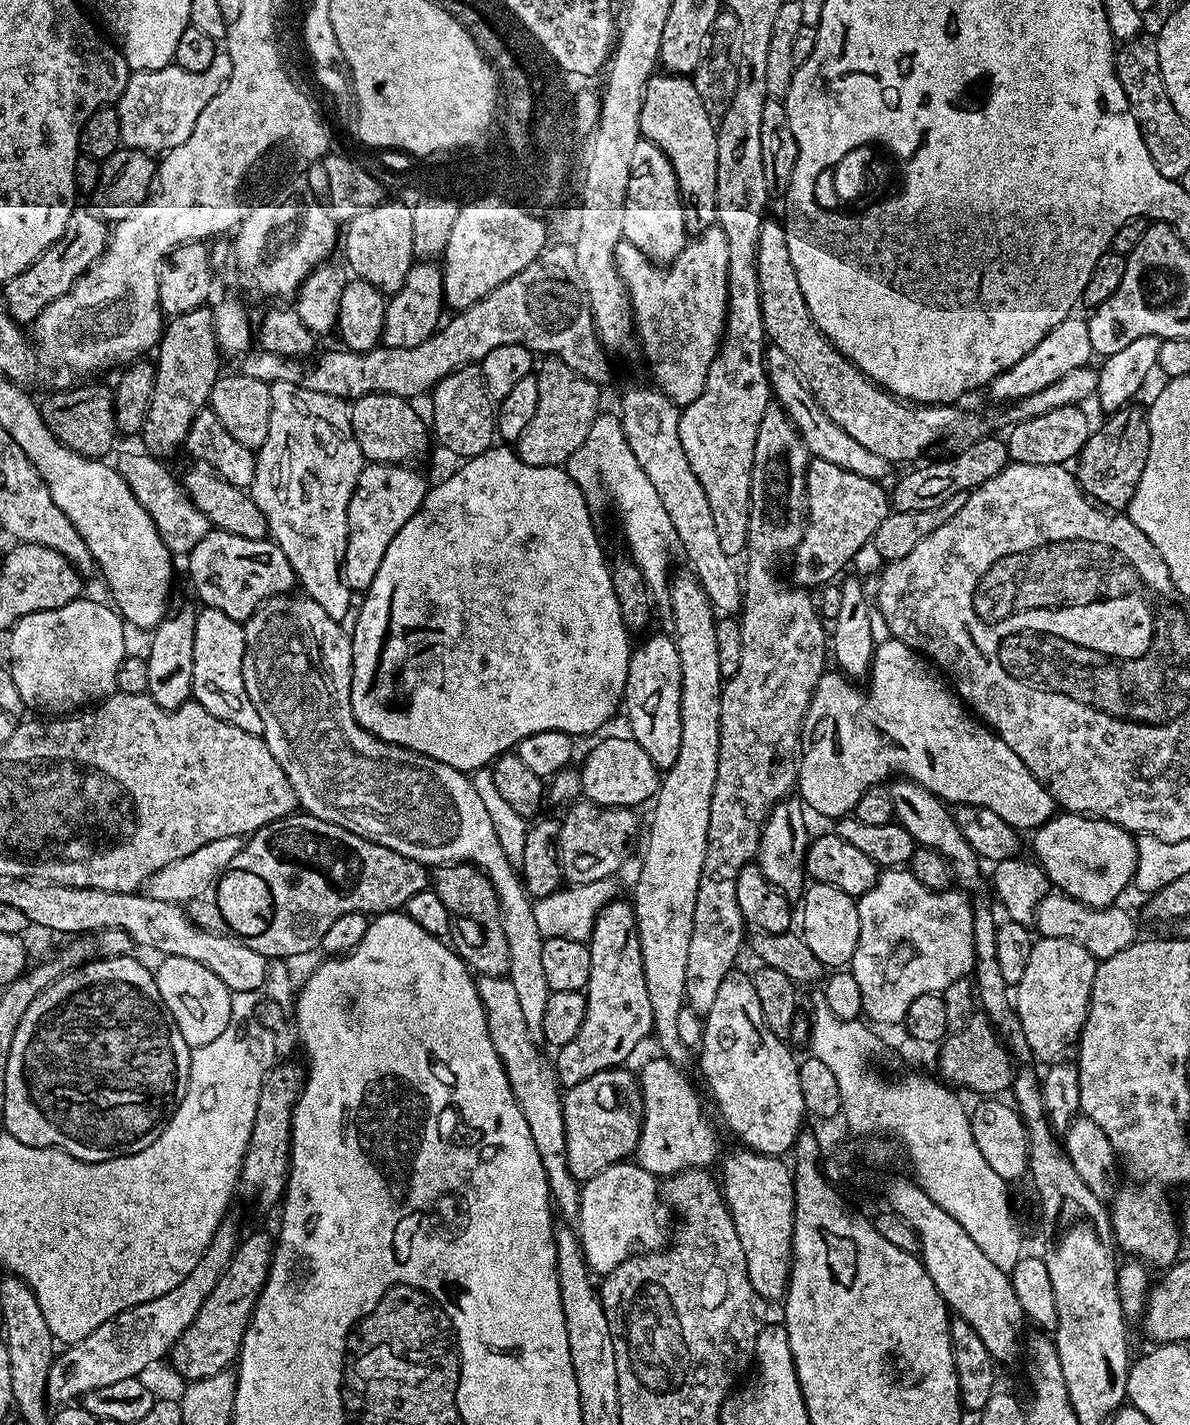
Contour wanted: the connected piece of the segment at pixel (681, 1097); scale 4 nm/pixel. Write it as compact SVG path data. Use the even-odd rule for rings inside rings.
M663 1058L657 1060L646 1061L644 1069L639 1069L638 1072L640 1093L644 1099L644 1121L634 1153L635 1163L640 1164L642 1170L657 1178L674 1176L678 1172L685 1172L688 1168L707 1169L712 1166L708 1164L716 1160L716 1132L700 1109L700 1096L692 1089L691 1082L684 1080L685 1073L681 1069Z

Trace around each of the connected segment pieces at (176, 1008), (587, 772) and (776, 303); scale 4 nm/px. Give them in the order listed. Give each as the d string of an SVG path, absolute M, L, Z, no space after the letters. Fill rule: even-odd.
M165 956L159 962L161 964L155 965L154 968L158 994L162 994L162 1002L170 1010L182 1038L186 1038L188 1047L193 1049L206 1046L206 1042L214 1042L214 1038L218 1038L218 1034L222 1034L222 1030L226 1030L230 1022L230 998L233 992L224 985L222 978L218 978L218 974L206 970L202 962L193 962L191 958L178 958L177 956Z
M608 736L605 740L598 741L589 750L584 765L579 765L583 799L607 808L635 809L636 804L647 805L660 791L662 776L656 764L650 762L650 754L646 754L646 750L642 750L636 740L624 736Z
M772 218L765 219L758 234L756 265L765 337L775 348L782 350L794 366L798 366L800 377L814 394L818 406L822 406L826 418L830 418L834 426L846 430L846 434L855 438L865 450L878 454L878 458L886 458L889 465L896 466L903 460L919 461L919 456L930 451L935 444L952 448L948 450L963 450L982 438L1011 428L1013 424L1038 418L1038 414L1058 410L1058 406L1083 405L1084 400L1091 401L1095 397L1097 369L1089 366L1070 370L1070 374L1058 378L1058 382L1051 386L1007 406L992 406L996 408L989 412L963 412L956 408L960 406L952 404L905 402L862 374L862 370L847 360L812 322L806 298L802 298L802 286L798 286L794 262L790 262L783 223L776 221L775 224Z

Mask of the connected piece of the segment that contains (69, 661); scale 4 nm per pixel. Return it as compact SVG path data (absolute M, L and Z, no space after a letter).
M87 598L71 600L61 608L30 614L11 629L8 656L25 709L72 714L116 692L118 666L126 655L126 624L115 607L105 604Z

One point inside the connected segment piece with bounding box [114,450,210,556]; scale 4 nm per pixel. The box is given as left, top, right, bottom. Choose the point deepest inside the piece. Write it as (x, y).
(180, 524)

